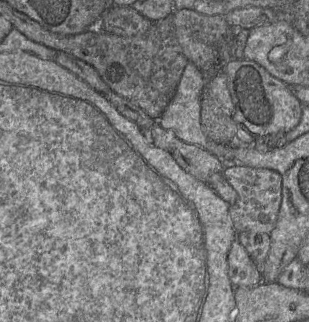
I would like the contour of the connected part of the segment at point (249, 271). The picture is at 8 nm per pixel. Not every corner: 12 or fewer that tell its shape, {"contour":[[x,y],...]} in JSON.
{"contour":[[237,238],[228,253],[233,285],[263,282],[255,262]]}

